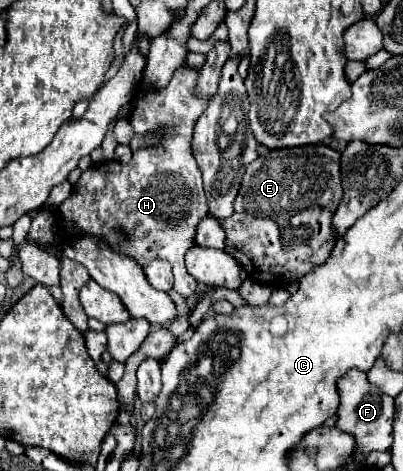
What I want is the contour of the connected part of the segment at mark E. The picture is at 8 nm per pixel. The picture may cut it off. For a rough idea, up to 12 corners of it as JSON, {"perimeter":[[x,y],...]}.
{"perimeter":[[341,152],[247,166],[225,250],[285,286],[335,242]]}

